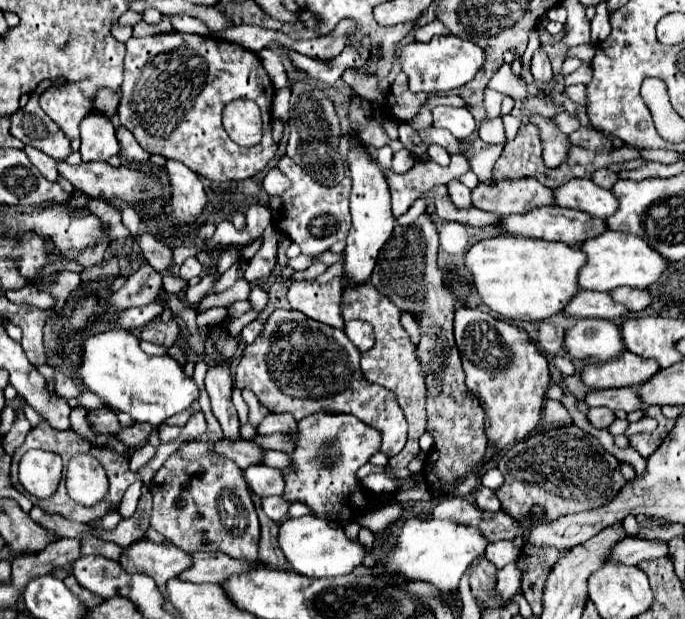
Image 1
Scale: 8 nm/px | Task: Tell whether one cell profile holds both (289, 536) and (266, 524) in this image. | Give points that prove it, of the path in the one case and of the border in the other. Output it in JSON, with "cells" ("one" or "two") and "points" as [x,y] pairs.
{"cells":"two","points":[[280,524],[278,545],[280,546],[280,549],[284,552],[284,555],[286,556],[288,563],[291,565],[291,568]]}

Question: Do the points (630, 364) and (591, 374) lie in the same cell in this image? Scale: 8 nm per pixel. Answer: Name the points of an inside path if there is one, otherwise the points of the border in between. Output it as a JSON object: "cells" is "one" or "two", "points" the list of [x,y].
{"cells":"one","points":[[611,368]]}

